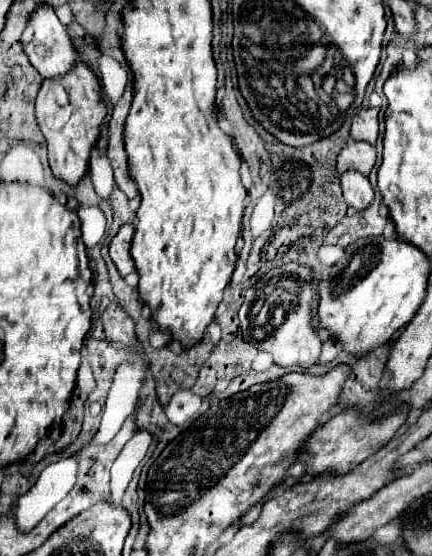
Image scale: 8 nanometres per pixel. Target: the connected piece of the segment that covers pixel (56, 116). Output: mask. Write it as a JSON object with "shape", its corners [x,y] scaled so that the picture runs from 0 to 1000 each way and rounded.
{"shape":[[[178,112],[178,122],[150,137],[100,144],[100,155],[90,162],[81,198],[90,230],[113,266],[113,299],[123,306],[123,317],[155,327],[160,335],[178,335],[178,327],[206,309],[211,270],[229,255],[234,227],[248,209],[248,187],[234,183],[234,155],[211,122],[192,112]]]}

